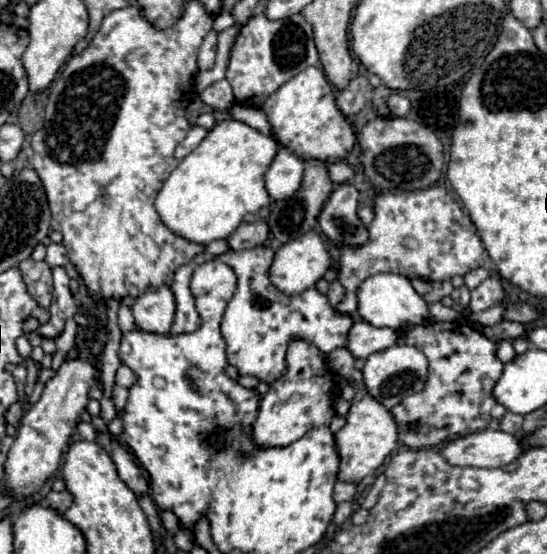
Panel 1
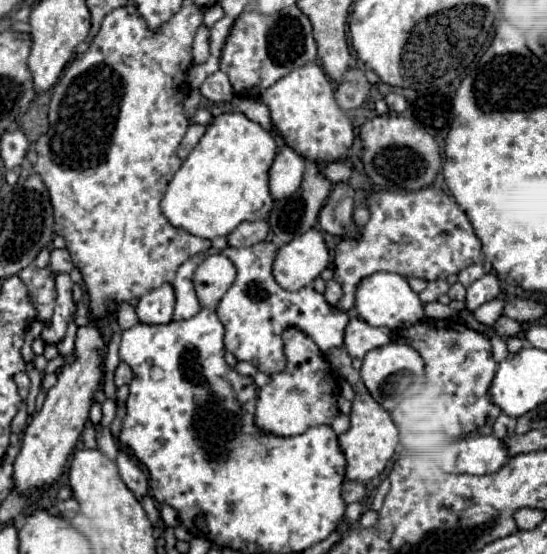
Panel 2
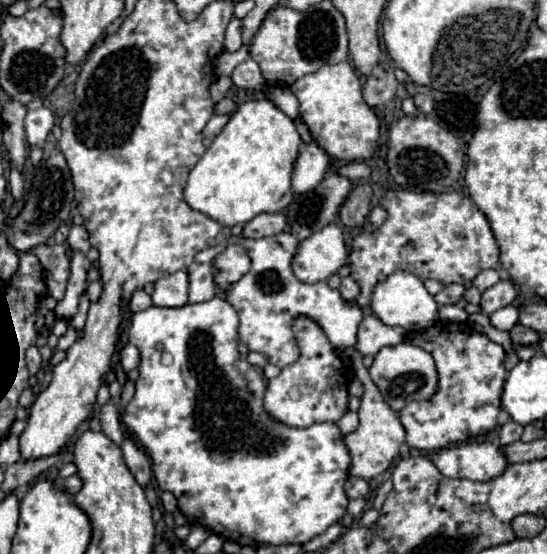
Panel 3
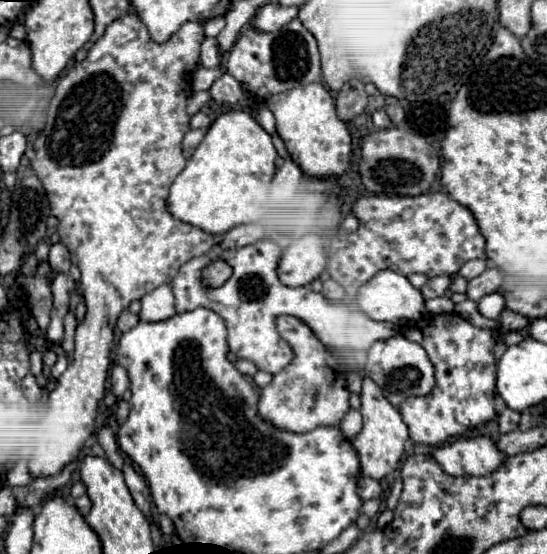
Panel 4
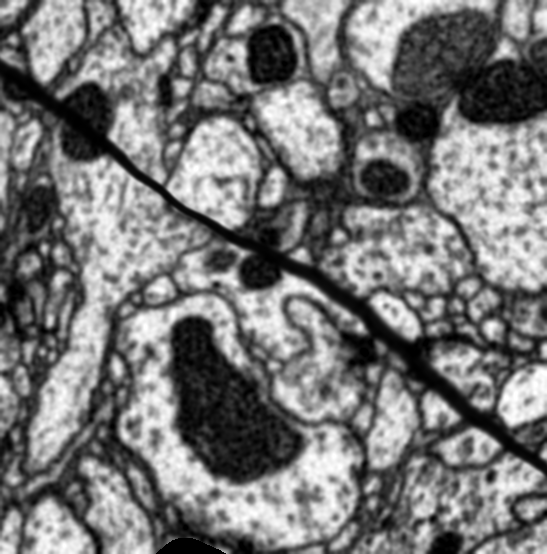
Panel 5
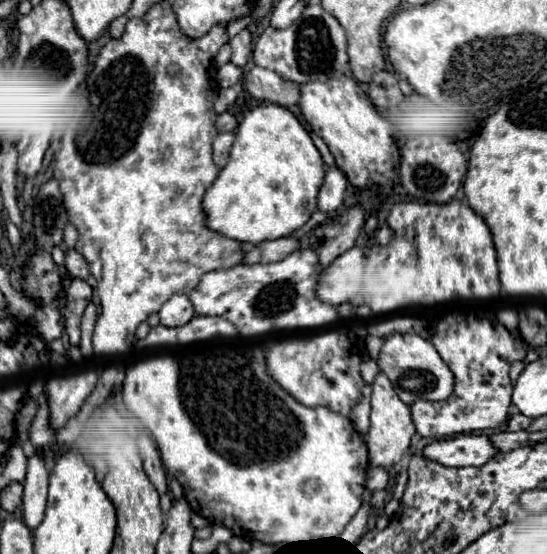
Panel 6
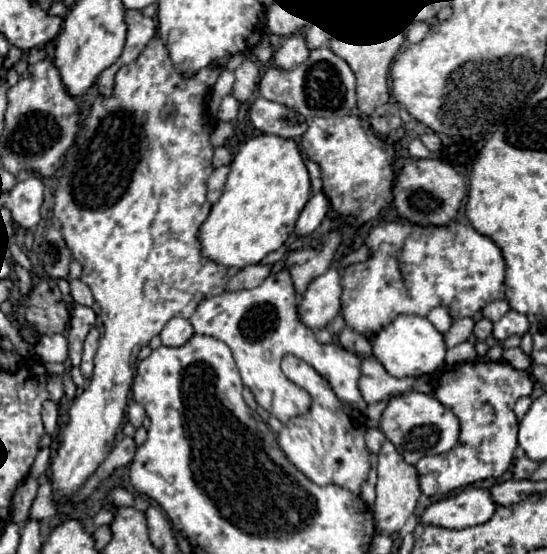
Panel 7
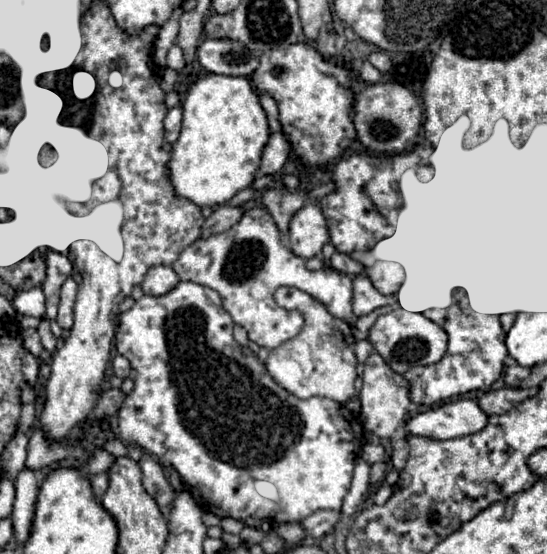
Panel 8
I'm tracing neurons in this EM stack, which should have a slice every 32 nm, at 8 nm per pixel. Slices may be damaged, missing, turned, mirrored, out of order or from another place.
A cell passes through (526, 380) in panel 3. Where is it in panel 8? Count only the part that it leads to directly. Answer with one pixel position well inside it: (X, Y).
(545, 329)

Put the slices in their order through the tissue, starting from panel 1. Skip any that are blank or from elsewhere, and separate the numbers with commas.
1, 2, 3, 4, 5, 6, 7, 8

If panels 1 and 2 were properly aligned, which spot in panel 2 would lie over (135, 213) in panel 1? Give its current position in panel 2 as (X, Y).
(140, 215)

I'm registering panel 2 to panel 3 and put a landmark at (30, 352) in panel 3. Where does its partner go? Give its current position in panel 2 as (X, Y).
(20, 377)

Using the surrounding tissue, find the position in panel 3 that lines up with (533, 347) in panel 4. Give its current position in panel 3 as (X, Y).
(545, 363)

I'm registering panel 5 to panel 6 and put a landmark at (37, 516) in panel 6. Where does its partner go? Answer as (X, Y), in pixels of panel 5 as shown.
(11, 553)

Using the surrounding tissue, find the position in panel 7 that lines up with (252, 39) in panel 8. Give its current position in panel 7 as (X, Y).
(307, 104)

